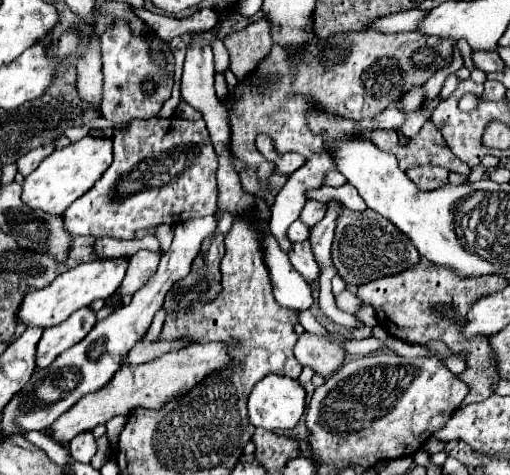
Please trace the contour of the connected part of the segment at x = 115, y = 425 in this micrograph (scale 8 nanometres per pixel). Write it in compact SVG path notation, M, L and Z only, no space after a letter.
M113 417L113 419L109 419L107 423L105 423L105 427L107 427L107 437L109 437L109 443L111 443L111 447L115 449L117 447L117 439L119 439L119 433L123 431L123 427L127 425L127 417Z

